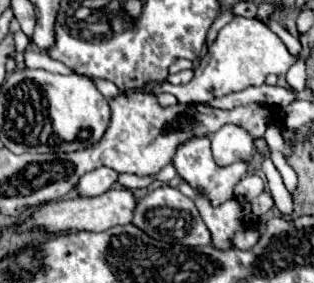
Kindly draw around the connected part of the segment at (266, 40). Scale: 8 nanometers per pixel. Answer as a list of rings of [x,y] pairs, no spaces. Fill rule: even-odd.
[[[233,17],[209,45],[207,53],[201,57],[199,67],[195,69],[195,77],[187,85],[171,85],[171,83],[149,83],[145,93],[173,93],[179,103],[207,103],[215,97],[223,97],[235,91],[243,91],[247,87],[259,87],[265,83],[269,73],[285,75],[287,69],[297,61],[291,57],[283,41],[259,19]]]

